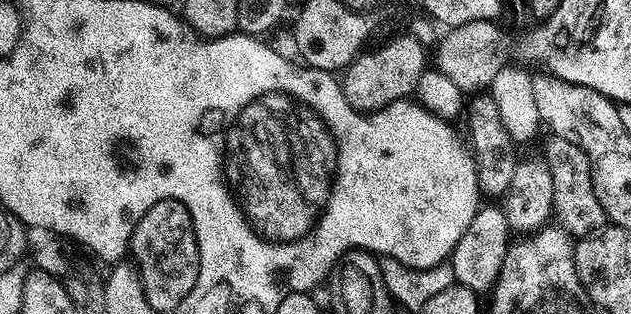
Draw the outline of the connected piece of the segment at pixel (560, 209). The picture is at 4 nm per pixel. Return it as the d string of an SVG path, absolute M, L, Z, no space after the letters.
M556 136L549 138L546 145L544 162L550 169L552 191L554 192L553 216L558 217L557 224L570 234L571 238L587 237L607 224L604 207L600 207L600 199L596 199L596 191L592 187L590 164L584 151L576 143L568 143L568 139Z

